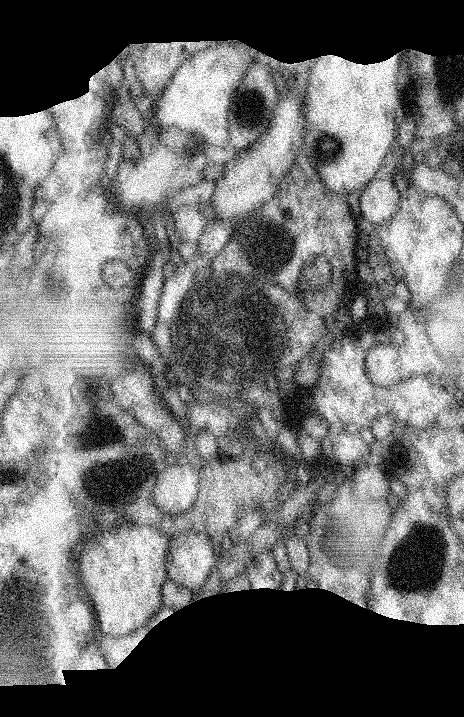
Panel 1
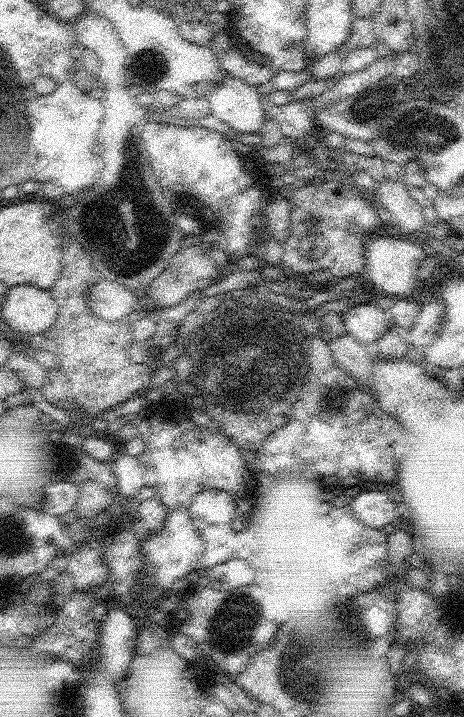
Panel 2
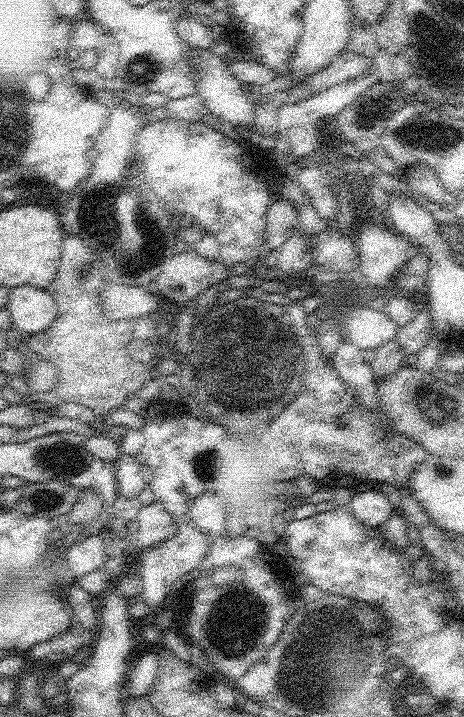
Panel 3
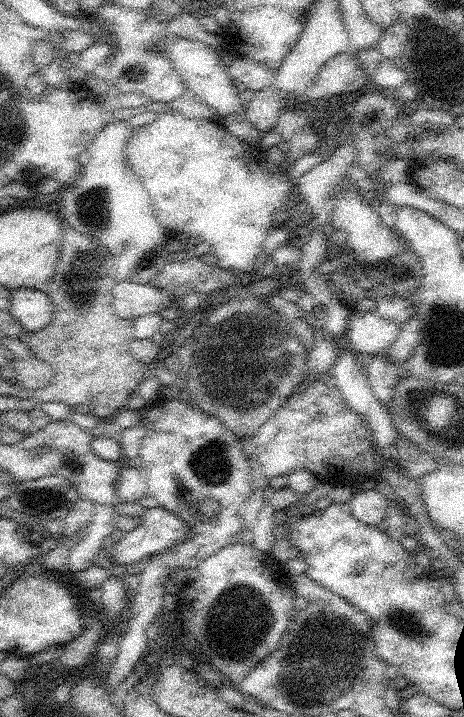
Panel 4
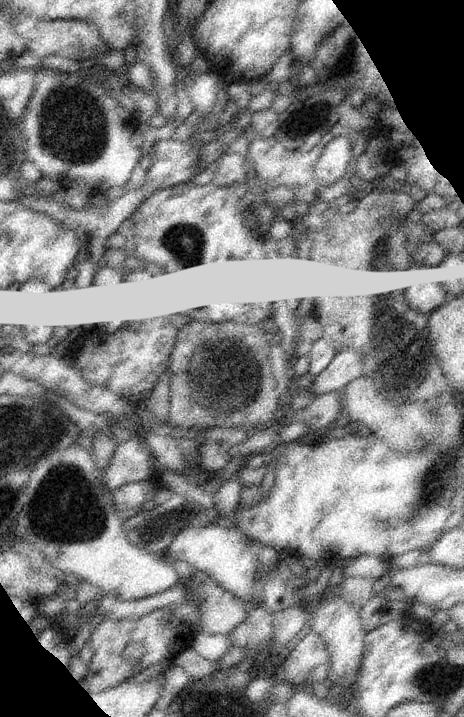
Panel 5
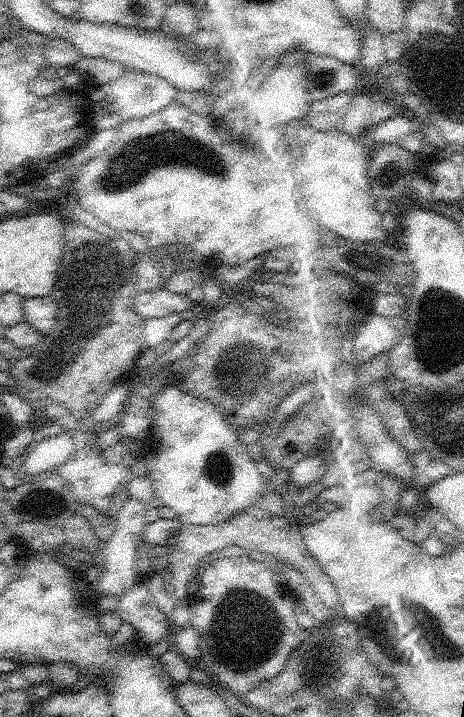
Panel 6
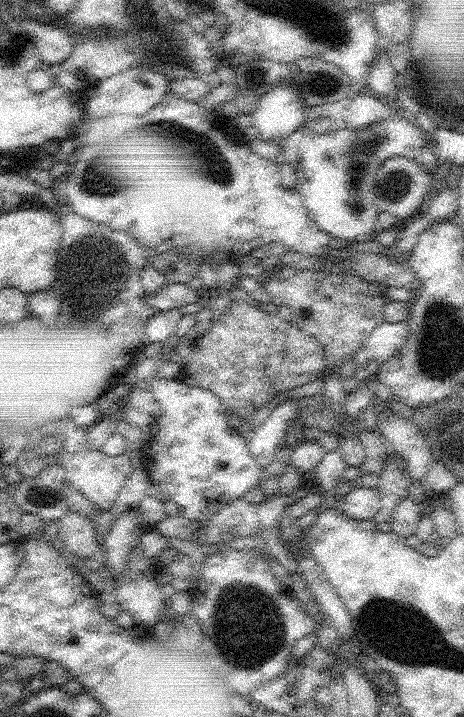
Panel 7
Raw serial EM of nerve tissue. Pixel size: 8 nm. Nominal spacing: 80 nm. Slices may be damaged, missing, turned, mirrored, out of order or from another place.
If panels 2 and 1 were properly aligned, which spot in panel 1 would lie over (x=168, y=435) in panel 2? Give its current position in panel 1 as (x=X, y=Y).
(x=311, y=413)

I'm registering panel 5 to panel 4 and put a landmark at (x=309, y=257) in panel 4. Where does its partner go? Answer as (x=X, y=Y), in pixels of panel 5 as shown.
(x=228, y=495)

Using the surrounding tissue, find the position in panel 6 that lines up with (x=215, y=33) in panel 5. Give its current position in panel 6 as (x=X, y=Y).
(x=68, y=629)

